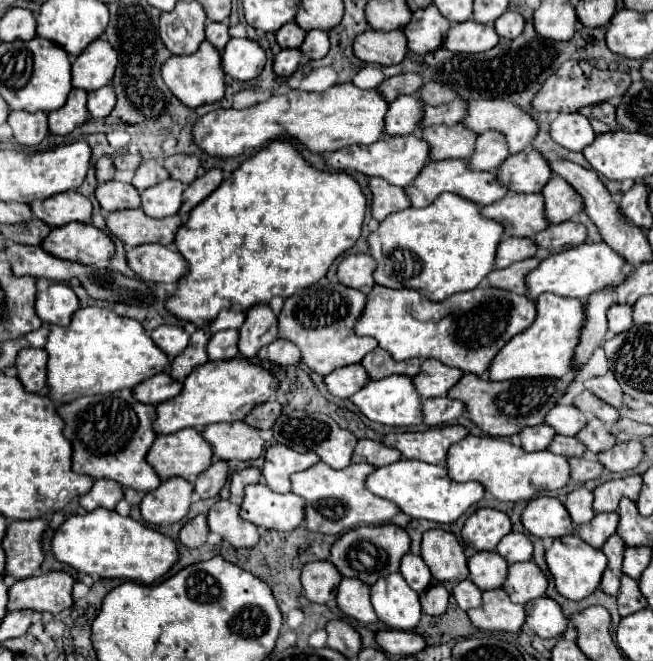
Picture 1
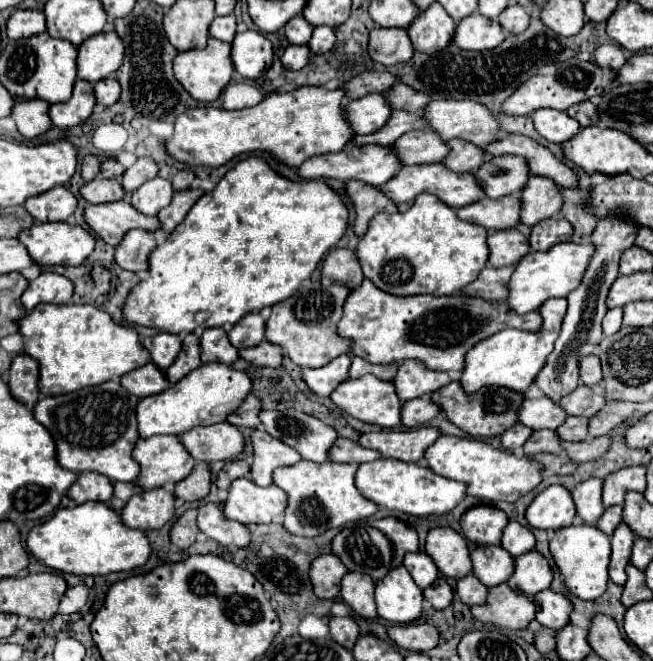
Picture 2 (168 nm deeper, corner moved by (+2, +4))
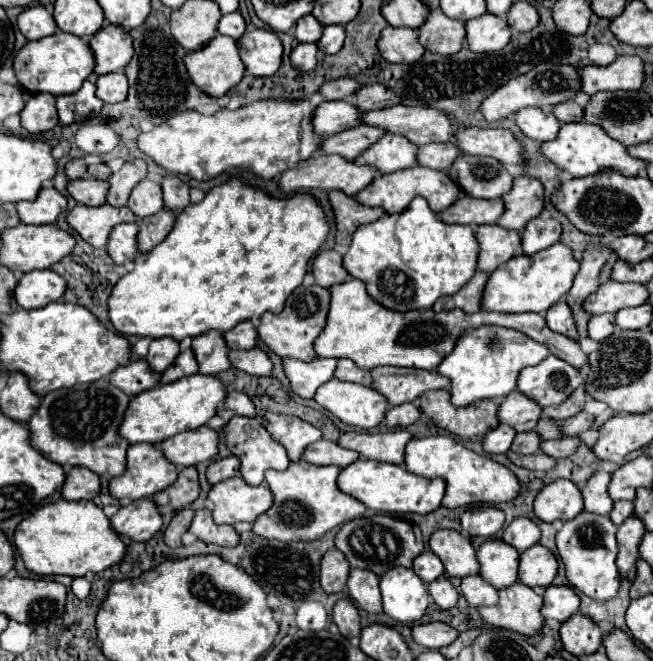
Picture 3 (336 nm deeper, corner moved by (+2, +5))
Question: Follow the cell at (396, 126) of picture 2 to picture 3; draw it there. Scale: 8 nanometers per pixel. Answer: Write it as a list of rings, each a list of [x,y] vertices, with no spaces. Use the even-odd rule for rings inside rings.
[[[360,125],[356,129],[346,129],[342,133],[326,137],[322,145],[322,153],[336,153],[348,159],[356,159],[362,155],[370,145],[374,145],[386,131],[374,125]]]

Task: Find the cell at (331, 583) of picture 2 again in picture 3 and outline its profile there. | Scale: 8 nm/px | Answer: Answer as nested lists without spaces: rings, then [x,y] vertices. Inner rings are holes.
[[[330,549],[322,557],[322,569],[320,569],[320,585],[326,593],[342,593],[346,587],[350,565],[344,559],[344,555],[338,549]]]

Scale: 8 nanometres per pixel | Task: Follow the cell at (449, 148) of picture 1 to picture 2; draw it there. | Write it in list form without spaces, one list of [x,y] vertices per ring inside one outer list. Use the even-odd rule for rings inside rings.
[[[430,128],[414,130],[404,136],[400,136],[390,146],[402,164],[434,164],[442,162],[442,156],[448,154],[446,142]]]

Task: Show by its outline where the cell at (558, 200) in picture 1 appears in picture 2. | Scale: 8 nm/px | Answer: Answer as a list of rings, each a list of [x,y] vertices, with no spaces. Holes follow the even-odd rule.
[[[530,176],[524,190],[520,192],[520,224],[534,226],[540,220],[558,216],[562,208],[562,194],[558,186],[544,176]],[[544,212],[544,214],[538,214]]]

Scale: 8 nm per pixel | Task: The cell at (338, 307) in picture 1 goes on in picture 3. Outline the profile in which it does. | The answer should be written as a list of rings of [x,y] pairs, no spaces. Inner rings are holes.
[[[300,285],[296,291],[292,291],[292,295],[288,297],[280,313],[268,311],[262,315],[258,335],[280,357],[298,359],[298,361],[314,361],[316,359],[314,341],[326,325],[328,311],[330,311],[330,289],[324,289],[320,285],[312,285],[312,287]]]

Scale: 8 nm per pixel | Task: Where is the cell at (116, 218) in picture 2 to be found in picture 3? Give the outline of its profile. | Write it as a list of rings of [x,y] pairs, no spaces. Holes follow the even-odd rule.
[[[108,203],[100,207],[76,205],[68,215],[68,223],[92,247],[106,247],[110,231],[120,223],[132,221],[136,221],[136,215],[128,207],[112,207]]]

